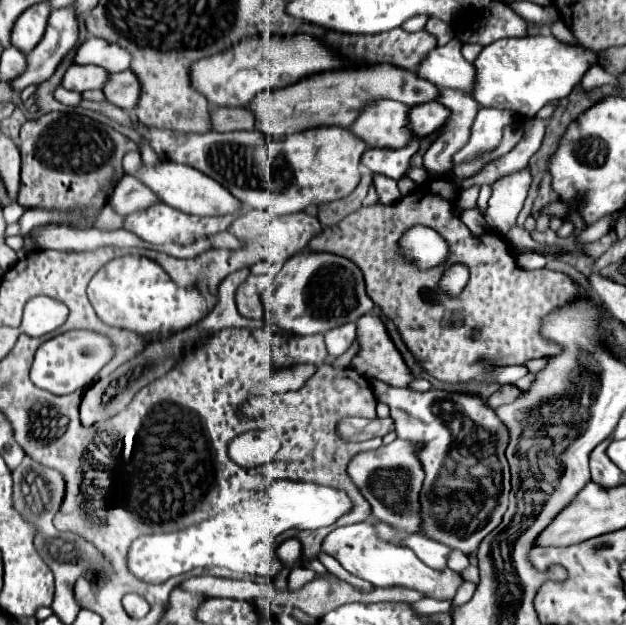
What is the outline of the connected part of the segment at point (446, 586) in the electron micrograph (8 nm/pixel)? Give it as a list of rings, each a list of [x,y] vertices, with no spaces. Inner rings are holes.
[[[369,521],[333,529],[323,539],[321,549],[325,553],[329,553],[331,557],[335,557],[345,571],[373,583],[375,587],[407,587],[407,589],[419,591],[431,599],[453,599],[459,585],[463,583],[459,573],[455,573],[451,569],[435,571],[435,569],[427,567],[411,549],[383,541],[377,535],[373,523],[369,523]]]

